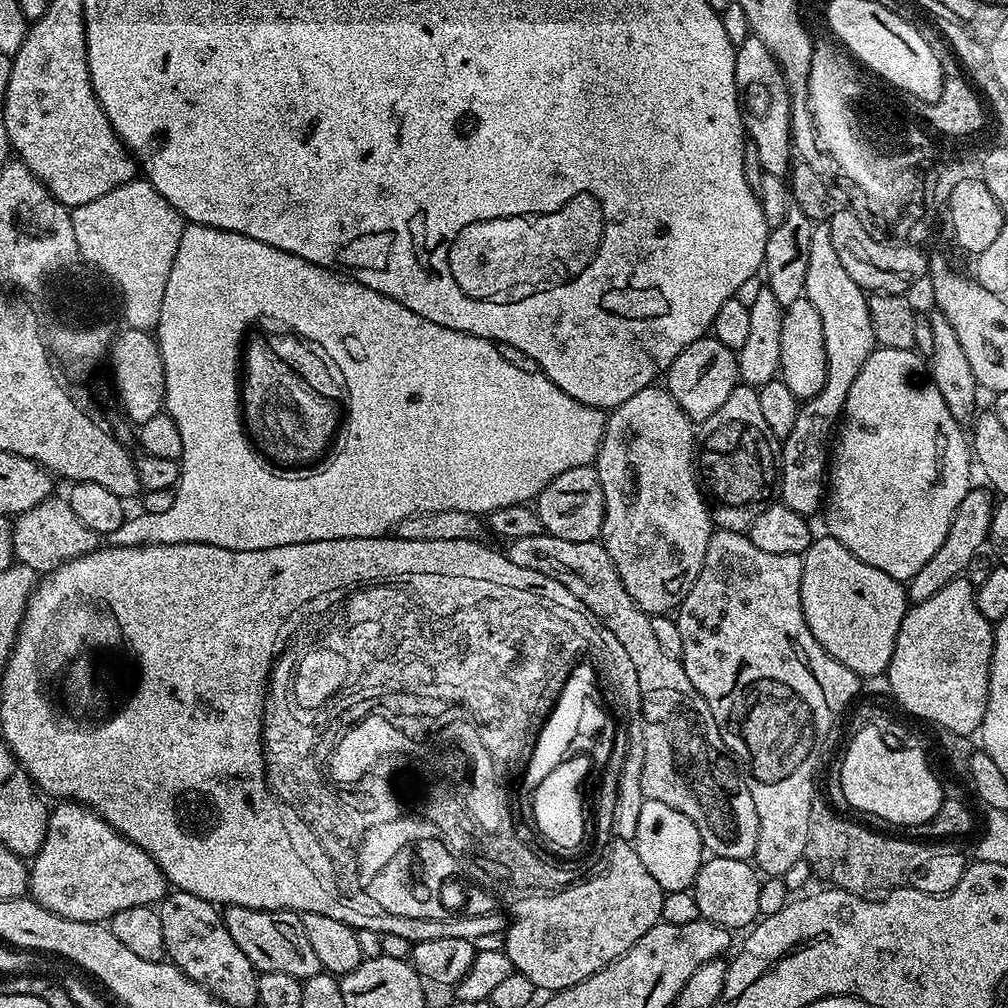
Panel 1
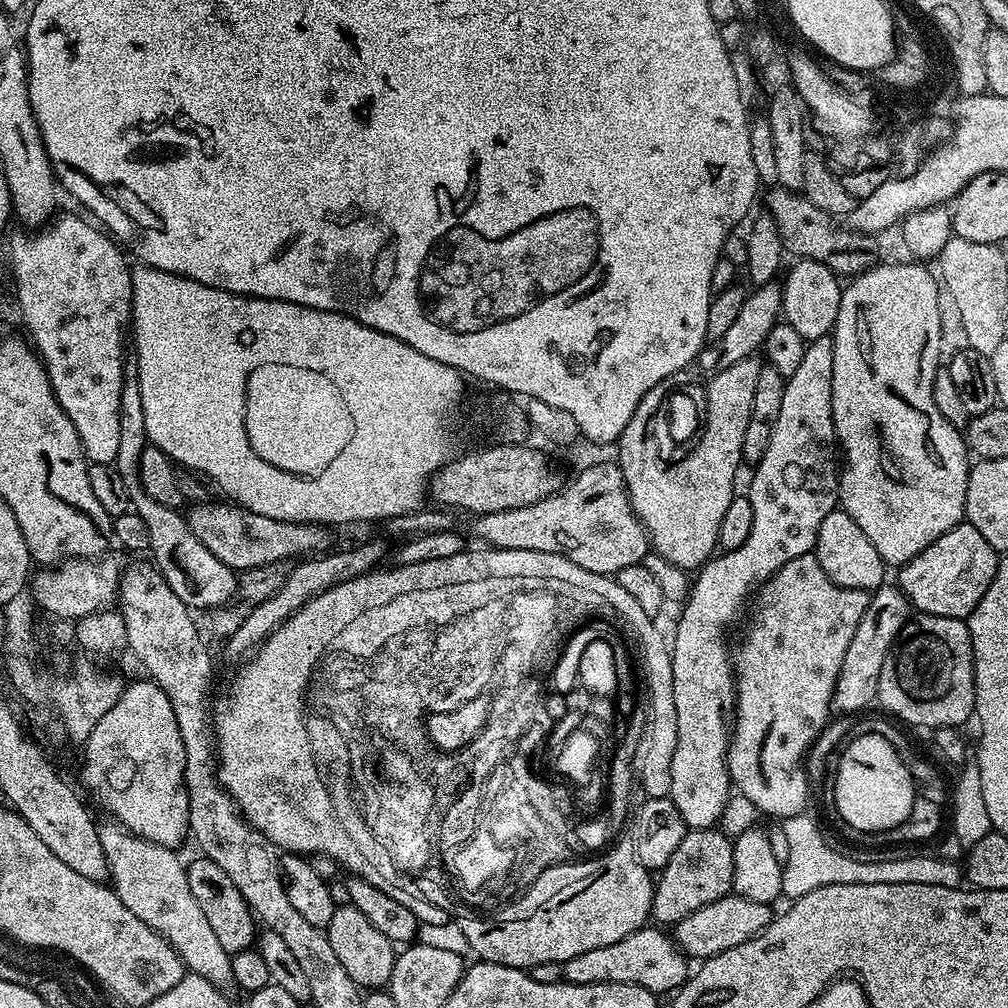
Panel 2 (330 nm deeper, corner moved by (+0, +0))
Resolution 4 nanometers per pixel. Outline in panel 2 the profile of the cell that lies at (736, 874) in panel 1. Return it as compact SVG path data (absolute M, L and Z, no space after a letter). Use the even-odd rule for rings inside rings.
M715 827L685 831L682 842L678 842L678 850L670 854L670 862L659 869L652 889L651 914L651 919L657 925L674 926L682 922L682 918L694 914L694 910L702 910L702 906L710 906L710 902L718 902L718 898L732 892L733 841L716 831Z

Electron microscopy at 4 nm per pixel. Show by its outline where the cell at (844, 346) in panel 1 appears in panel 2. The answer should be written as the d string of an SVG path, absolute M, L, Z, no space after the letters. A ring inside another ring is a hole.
M827 335L808 344L806 354L802 354L802 363L799 364L798 370L794 370L794 374L790 374L784 381L782 406L778 413L778 422L774 422L774 431L770 433L770 446L766 446L766 454L762 454L762 458L755 464L753 472L756 473L752 476L752 485L746 489L750 506L754 506L754 526L750 530L750 538L746 538L746 542L742 542L742 546L738 546L738 550L721 551L719 554L713 555L712 559L695 573L688 589L688 599L683 601L681 607L684 609L681 610L680 621L676 624L676 637L671 637L670 640L672 669L674 670L674 710L678 714L678 746L674 750L674 758L670 762L670 790L668 796L674 802L678 814L682 814L684 823L689 829L713 827L717 823L715 820L723 814L724 807L728 804L728 788L730 792L733 787L733 782L728 777L728 742L730 739L730 713L736 707L736 673L734 671L734 660L730 655L730 648L728 652L728 631L735 626L736 619L743 614L743 604L747 602L748 595L750 595L750 600L750 597L759 589L760 585L765 584L778 570L782 570L782 566L786 566L786 562L790 562L794 558L815 549L818 530L822 526L822 518L826 518L826 514L837 511L838 508L840 478L838 475L838 445L836 443L836 431L834 430L834 418L832 417L833 378L834 346L832 345L831 335Z

